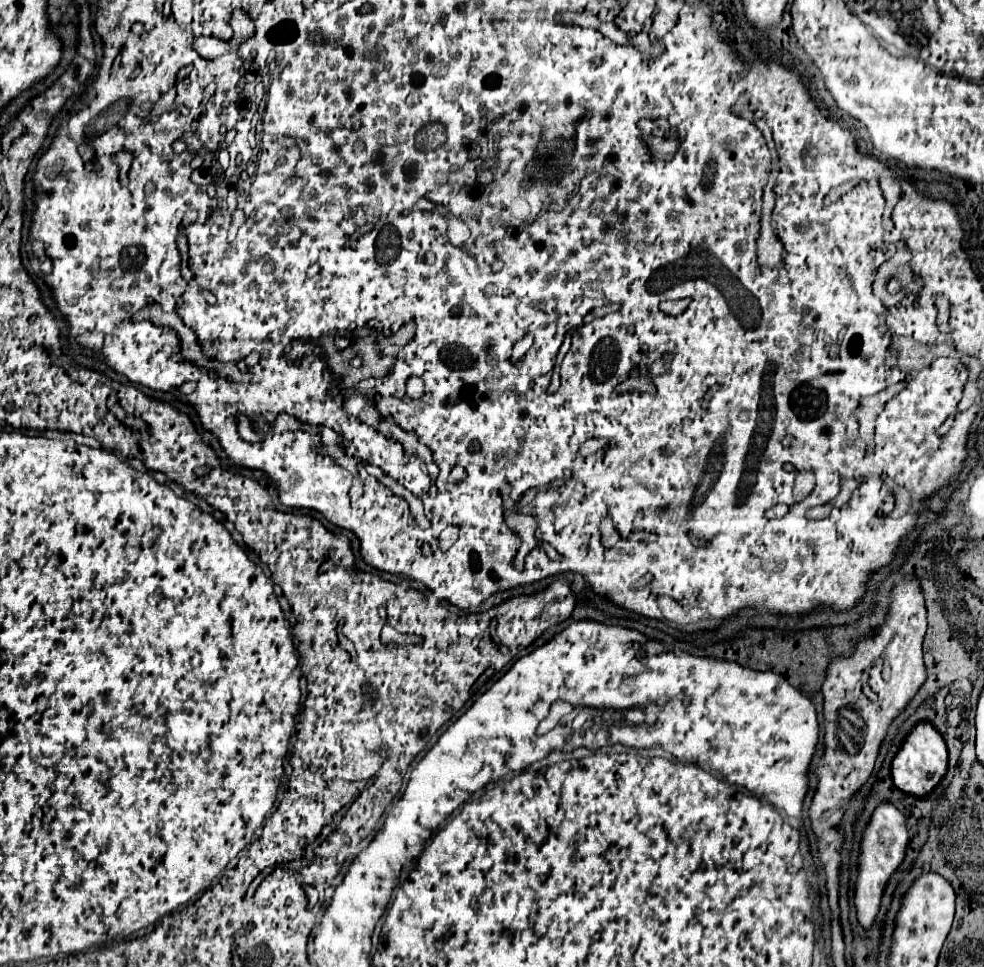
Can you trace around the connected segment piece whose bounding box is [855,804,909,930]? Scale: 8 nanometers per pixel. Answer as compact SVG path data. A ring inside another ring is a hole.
M881 804L875 810L875 814L873 814L865 834L863 834L861 860L859 860L859 878L857 878L857 886L855 886L857 918L859 918L859 924L865 930L869 930L875 922L875 916L881 908L883 892L885 892L891 876L895 874L895 870L901 866L901 862L905 858L907 844L909 844L909 832L907 832L903 814L893 804Z

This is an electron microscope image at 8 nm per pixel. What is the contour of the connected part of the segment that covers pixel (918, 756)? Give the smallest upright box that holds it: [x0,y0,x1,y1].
[891,722,947,798]

